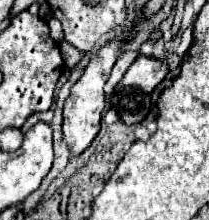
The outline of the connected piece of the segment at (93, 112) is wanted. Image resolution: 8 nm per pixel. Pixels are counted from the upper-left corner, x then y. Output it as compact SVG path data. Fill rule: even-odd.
M125 28L123 34L111 38L87 64L83 76L73 84L71 88L71 94L69 98L65 100L65 106L63 106L63 138L65 138L65 144L69 146L71 154L81 154L91 142L93 138L97 136L99 132L99 122L101 122L101 112L105 108L105 94L103 94L103 86L105 86L105 80L109 78L109 72L113 68L113 64L117 62L119 58L119 52L121 52L121 46L129 40L135 38L135 30L133 28Z

